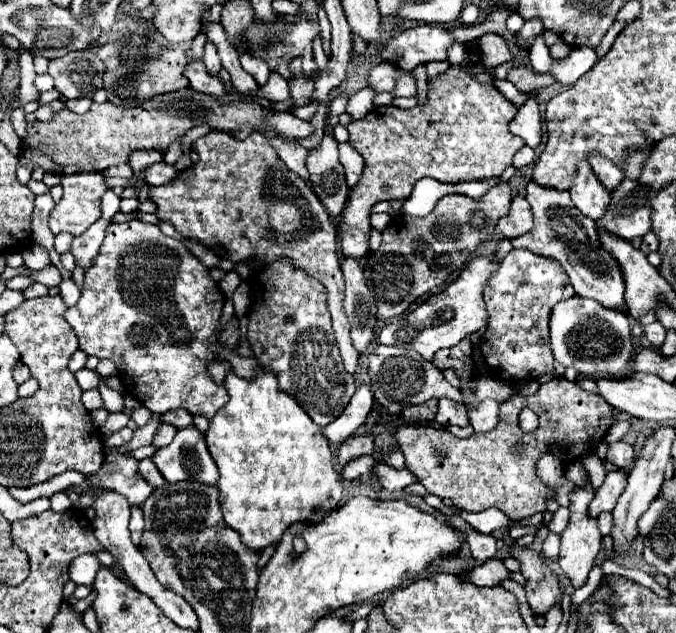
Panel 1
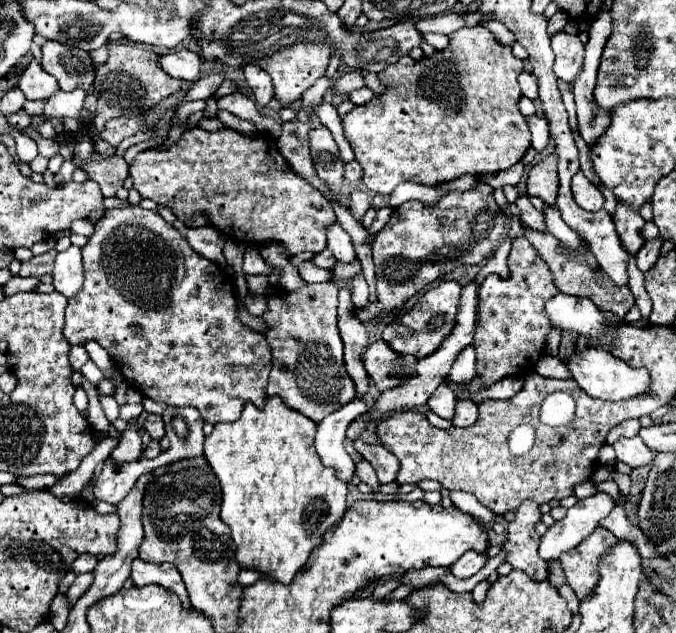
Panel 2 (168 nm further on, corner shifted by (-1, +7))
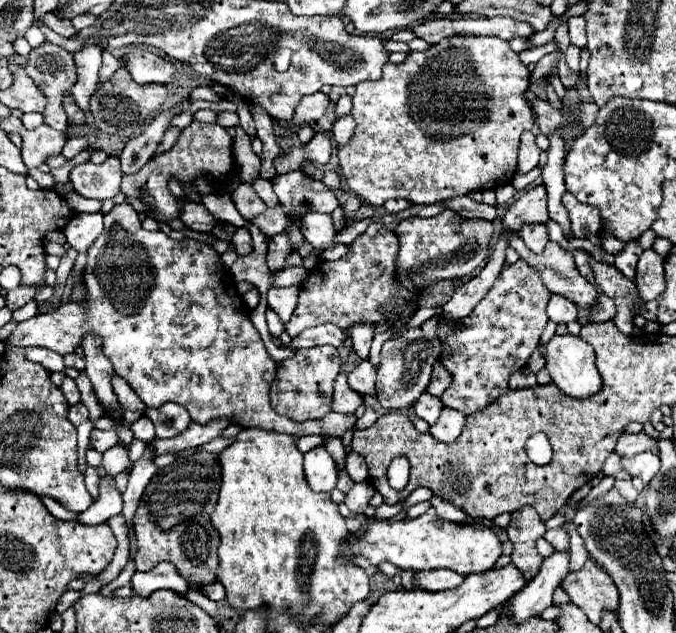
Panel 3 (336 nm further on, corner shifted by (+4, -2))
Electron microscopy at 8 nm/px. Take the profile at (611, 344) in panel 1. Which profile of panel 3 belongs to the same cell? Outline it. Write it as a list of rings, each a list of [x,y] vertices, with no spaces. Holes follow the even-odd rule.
[[[552,295],[550,303],[548,303],[548,317],[554,323],[572,323],[578,319],[578,309],[566,297]]]

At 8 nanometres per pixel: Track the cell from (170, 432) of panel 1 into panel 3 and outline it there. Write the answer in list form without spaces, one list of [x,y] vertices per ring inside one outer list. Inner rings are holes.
[[[140,417],[140,421],[132,423],[130,427],[134,431],[134,437],[144,443],[150,443],[154,439],[154,425],[152,425],[152,421],[148,421],[148,417]]]

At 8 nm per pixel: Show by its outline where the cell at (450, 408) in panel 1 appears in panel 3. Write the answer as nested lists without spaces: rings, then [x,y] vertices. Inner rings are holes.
[[[422,393],[420,397],[418,397],[418,401],[414,403],[414,411],[416,411],[416,415],[420,417],[420,419],[424,419],[428,425],[432,425],[434,421],[436,421],[436,417],[440,415],[440,411],[442,411],[442,401],[438,399],[438,397],[434,397],[434,395],[430,395],[430,393]]]

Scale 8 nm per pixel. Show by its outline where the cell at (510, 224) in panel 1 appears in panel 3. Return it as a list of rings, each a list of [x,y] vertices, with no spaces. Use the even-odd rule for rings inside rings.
[[[524,225],[520,231],[520,237],[524,239],[524,243],[530,251],[542,253],[548,243],[548,229],[546,229],[546,225]]]

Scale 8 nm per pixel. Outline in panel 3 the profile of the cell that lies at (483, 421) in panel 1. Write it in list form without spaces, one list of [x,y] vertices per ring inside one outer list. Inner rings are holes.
[[[444,407],[438,421],[430,425],[430,435],[442,443],[452,443],[464,427],[464,413]]]

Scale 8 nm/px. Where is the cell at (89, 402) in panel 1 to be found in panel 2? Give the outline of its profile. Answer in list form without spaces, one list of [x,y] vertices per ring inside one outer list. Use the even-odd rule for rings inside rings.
[[[97,392],[97,398],[99,398],[99,404],[101,404],[107,420],[115,422],[117,416],[119,416],[119,404],[117,404],[117,400],[113,400],[113,396],[105,396],[101,392]]]

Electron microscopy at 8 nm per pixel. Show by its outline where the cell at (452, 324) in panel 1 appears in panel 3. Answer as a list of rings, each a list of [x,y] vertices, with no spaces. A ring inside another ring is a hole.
[[[432,317],[420,327],[408,329],[382,345],[382,361],[376,379],[376,399],[384,409],[392,411],[412,407],[414,401],[426,391],[430,383],[432,365],[440,355],[440,339],[436,337],[436,329],[438,329],[438,317]]]

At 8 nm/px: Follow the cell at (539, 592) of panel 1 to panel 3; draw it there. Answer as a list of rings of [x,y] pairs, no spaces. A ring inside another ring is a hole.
[[[526,505],[512,513],[512,521],[508,525],[508,539],[514,543],[512,551],[512,563],[528,577],[532,579],[544,561],[544,557],[536,551],[536,541],[544,537],[546,525],[540,521],[534,507]]]

